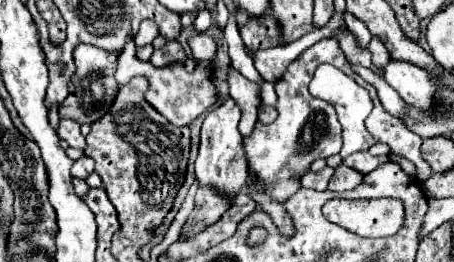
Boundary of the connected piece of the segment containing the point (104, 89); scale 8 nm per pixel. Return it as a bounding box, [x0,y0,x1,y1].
[60,45,120,125]

